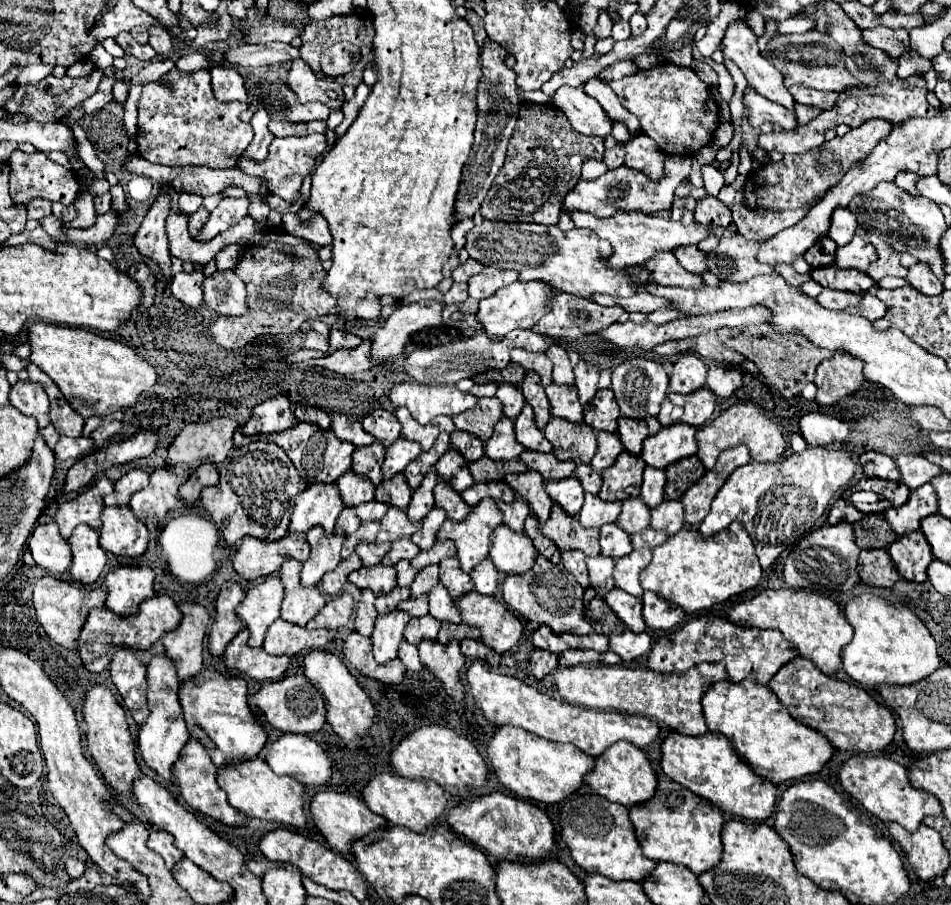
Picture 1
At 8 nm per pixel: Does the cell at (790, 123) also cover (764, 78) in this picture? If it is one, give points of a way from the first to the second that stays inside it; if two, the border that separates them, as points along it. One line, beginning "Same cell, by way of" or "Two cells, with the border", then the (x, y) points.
Two cells, with the border (748, 86), (768, 98), (768, 100), (776, 102), (776, 104), (780, 104), (784, 108), (794, 109)

